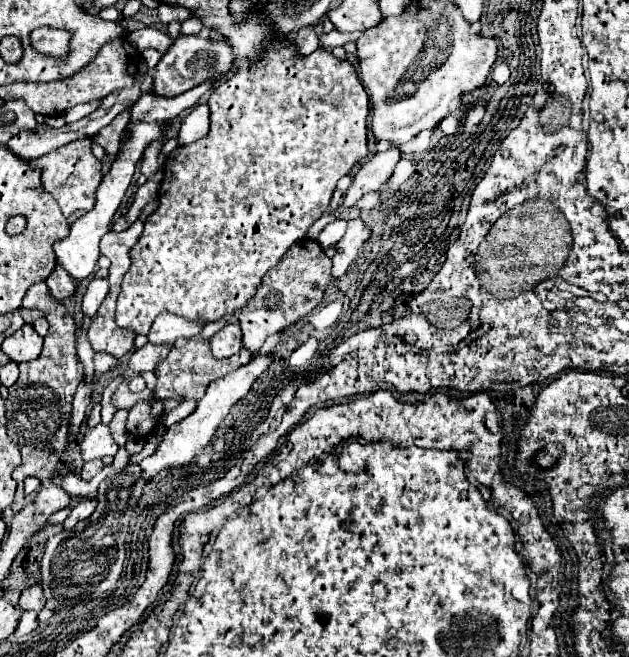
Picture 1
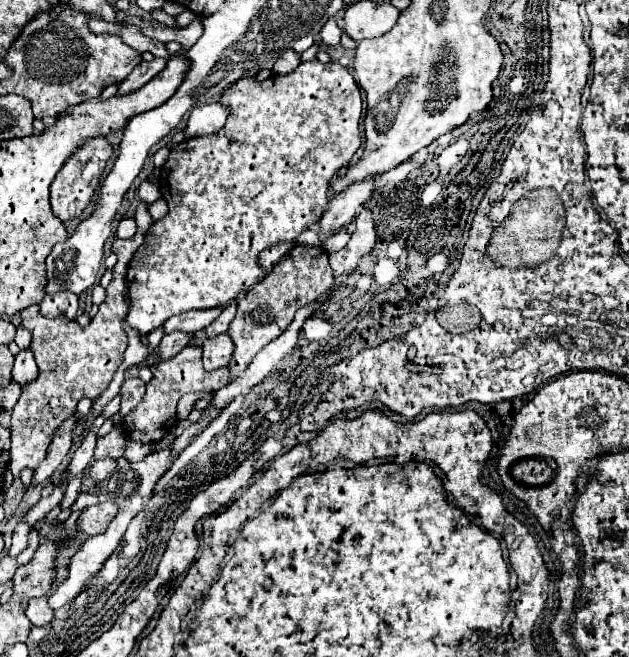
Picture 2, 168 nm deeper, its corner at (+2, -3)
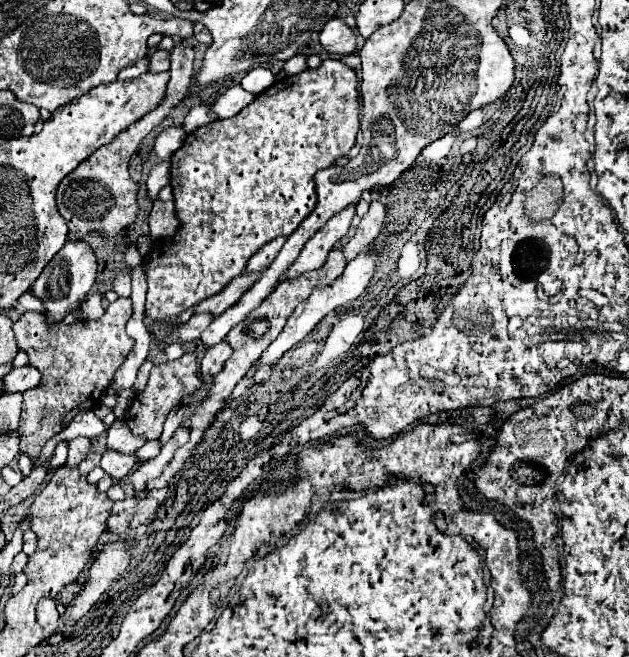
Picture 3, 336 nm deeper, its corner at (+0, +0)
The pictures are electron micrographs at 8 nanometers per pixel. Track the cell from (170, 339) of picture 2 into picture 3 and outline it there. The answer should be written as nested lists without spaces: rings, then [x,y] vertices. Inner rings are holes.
[[[194,314],[186,324],[178,326],[176,332],[178,332],[178,338],[182,342],[192,342],[192,340],[198,340],[200,334],[206,330],[206,326],[210,324],[210,314]]]

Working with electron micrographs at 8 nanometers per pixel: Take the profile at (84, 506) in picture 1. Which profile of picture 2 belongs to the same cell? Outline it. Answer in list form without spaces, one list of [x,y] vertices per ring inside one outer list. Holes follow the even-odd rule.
[[[106,499],[100,505],[94,507],[86,507],[78,519],[78,527],[86,533],[86,535],[100,535],[106,531],[106,527],[110,525],[110,521],[118,515],[118,505],[114,503],[114,499]]]

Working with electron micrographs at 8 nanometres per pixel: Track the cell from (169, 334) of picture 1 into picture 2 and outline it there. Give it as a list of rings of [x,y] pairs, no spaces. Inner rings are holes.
[[[206,309],[206,311],[188,311],[188,313],[182,313],[182,315],[176,315],[176,317],[170,317],[166,323],[164,323],[164,329],[166,333],[172,333],[172,331],[186,331],[186,333],[196,333],[196,331],[202,331],[204,327],[208,327],[218,315],[222,313],[222,309]]]

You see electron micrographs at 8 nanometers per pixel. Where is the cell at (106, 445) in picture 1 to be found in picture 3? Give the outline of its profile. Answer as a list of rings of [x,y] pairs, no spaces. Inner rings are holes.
[[[116,420],[116,422],[108,428],[106,436],[108,436],[108,440],[106,440],[108,448],[110,448],[110,450],[116,450],[116,452],[122,452],[122,454],[124,454],[124,452],[126,452],[126,454],[136,452],[138,446],[142,446],[142,444],[146,442],[142,436],[134,436],[134,434],[130,432],[130,428],[126,426],[124,420]]]

